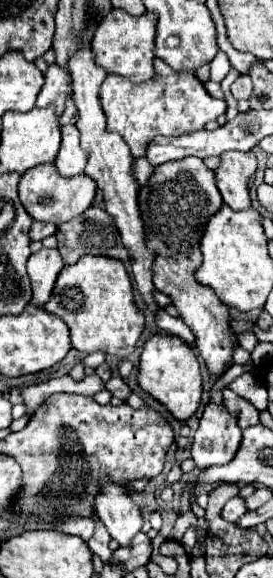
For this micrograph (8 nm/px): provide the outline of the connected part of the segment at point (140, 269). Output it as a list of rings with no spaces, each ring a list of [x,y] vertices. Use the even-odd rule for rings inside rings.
[[[82,45],[80,51],[76,55],[70,57],[70,73],[72,73],[72,89],[74,89],[74,101],[78,107],[78,131],[80,131],[80,145],[88,155],[88,163],[86,163],[86,175],[92,177],[98,185],[98,189],[104,195],[104,205],[106,211],[112,215],[122,243],[124,247],[130,251],[130,261],[132,261],[132,273],[134,273],[134,281],[138,291],[142,293],[142,299],[146,301],[146,305],[156,311],[158,305],[152,299],[152,261],[154,261],[154,253],[146,249],[144,245],[144,225],[138,213],[138,181],[132,175],[132,167],[134,167],[134,157],[130,153],[130,149],[126,149],[126,143],[122,141],[122,137],[118,137],[116,133],[106,133],[106,117],[104,111],[100,107],[98,101],[98,89],[102,85],[102,81],[106,79],[106,73],[94,63],[94,55],[90,51],[90,45]]]

